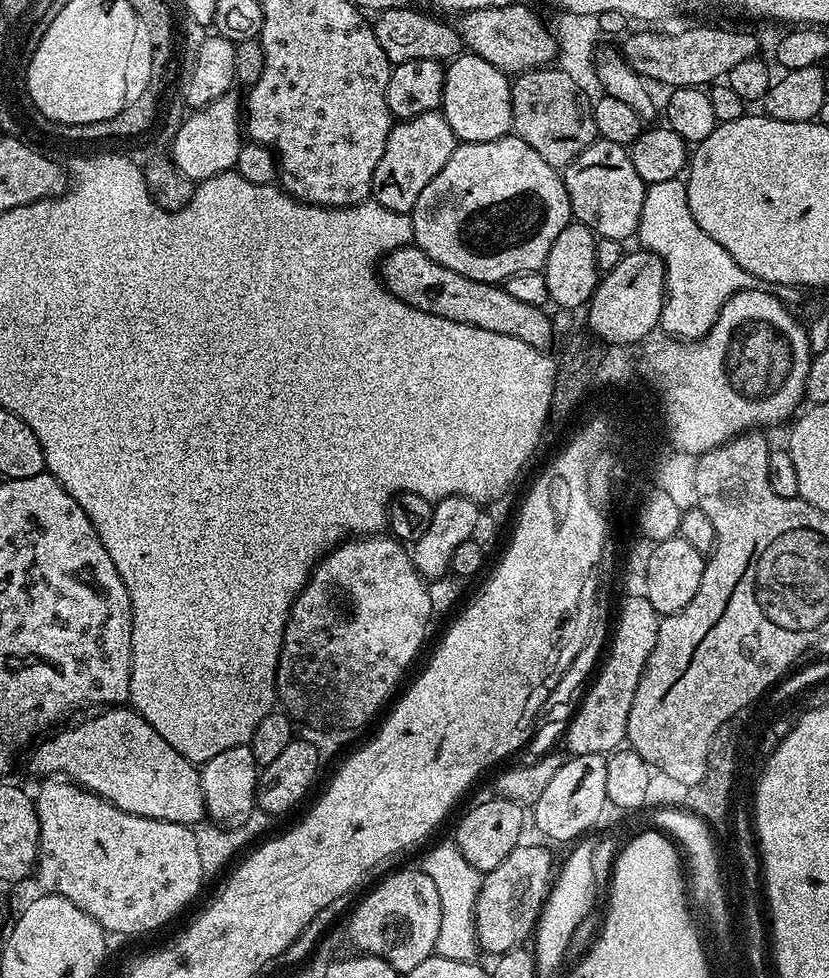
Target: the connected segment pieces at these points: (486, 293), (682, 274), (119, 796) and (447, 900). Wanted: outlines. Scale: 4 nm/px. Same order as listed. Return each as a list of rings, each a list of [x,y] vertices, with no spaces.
[[[415,246],[393,248],[381,259],[378,275],[384,287],[402,302],[422,310],[426,314],[438,314],[438,318],[450,318],[450,322],[462,322],[466,326],[478,326],[482,330],[494,330],[494,334],[510,334],[522,342],[541,350],[547,349],[552,340],[552,320],[545,309],[518,302],[506,294],[499,284],[474,282],[474,278],[462,278],[446,266],[438,266]]]
[[[683,179],[654,182],[645,187],[639,240],[641,249],[658,254],[664,263],[666,282],[659,331],[669,332],[669,337],[685,342],[700,340],[710,326],[714,326],[722,306],[726,306],[731,296],[757,287],[756,277],[742,270],[742,266],[694,222],[688,205],[688,186]]]
[[[108,706],[97,712],[100,713],[89,720],[80,720],[61,732],[53,731],[44,738],[49,740],[41,739],[31,749],[32,768],[40,778],[56,777],[70,780],[87,792],[92,792],[106,802],[118,806],[118,810],[126,810],[130,814],[189,826],[196,826],[200,819],[203,821],[206,813],[197,765],[178,754],[178,750],[174,750],[174,746],[170,746],[170,742],[166,742],[166,738],[162,738],[162,734],[158,734],[158,730],[150,726],[150,722],[146,722],[146,718],[138,715],[135,708]]]
[[[455,842],[448,844],[436,844],[424,856],[422,867],[430,879],[434,881],[434,887],[438,889],[438,902],[442,902],[442,927],[438,929],[438,942],[436,943],[435,955],[442,958],[454,958],[455,960],[477,959],[478,945],[476,942],[476,903],[480,893],[482,874],[466,858],[462,858],[462,850],[458,850]]]

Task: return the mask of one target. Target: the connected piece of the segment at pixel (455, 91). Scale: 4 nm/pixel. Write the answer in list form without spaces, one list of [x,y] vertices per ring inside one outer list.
[[[461,54],[444,70],[442,111],[457,141],[473,144],[490,142],[512,132],[512,85],[509,77],[486,58]]]

